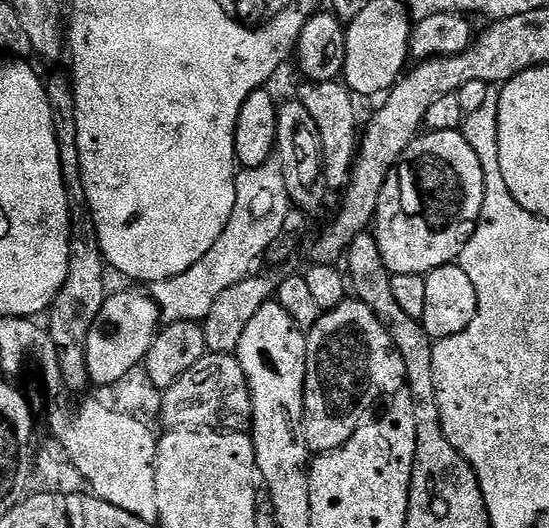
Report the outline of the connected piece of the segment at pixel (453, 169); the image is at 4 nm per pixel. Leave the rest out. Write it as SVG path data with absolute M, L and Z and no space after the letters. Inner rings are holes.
M461 130L456 131L430 131L429 133L419 134L410 148L402 154L402 159L388 173L388 181L384 181L384 189L380 193L380 205L378 214L372 224L373 230L378 237L380 245L380 257L384 257L384 265L389 269L391 276L400 274L416 274L423 277L430 272L440 269L441 267L451 266L461 255L464 245L472 237L474 230L478 228L478 218L480 209L484 207L484 169L480 165L480 157L476 157L476 149L468 145L468 141L463 137Z

